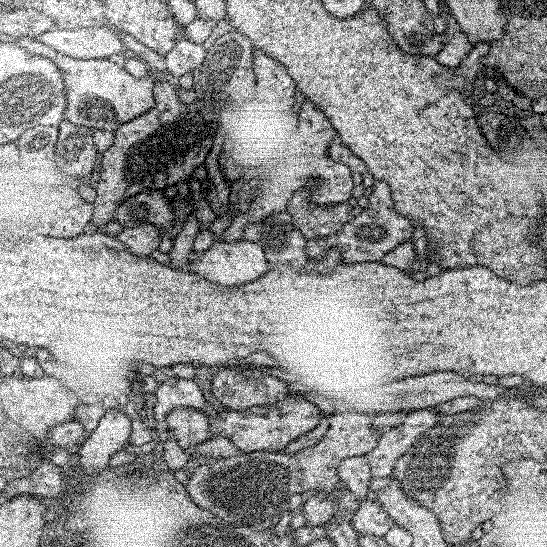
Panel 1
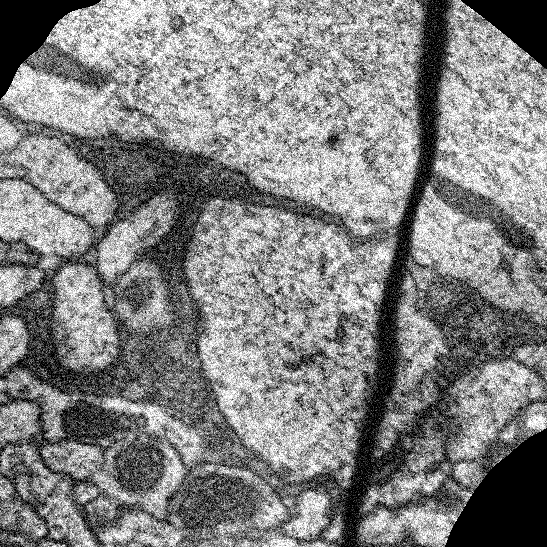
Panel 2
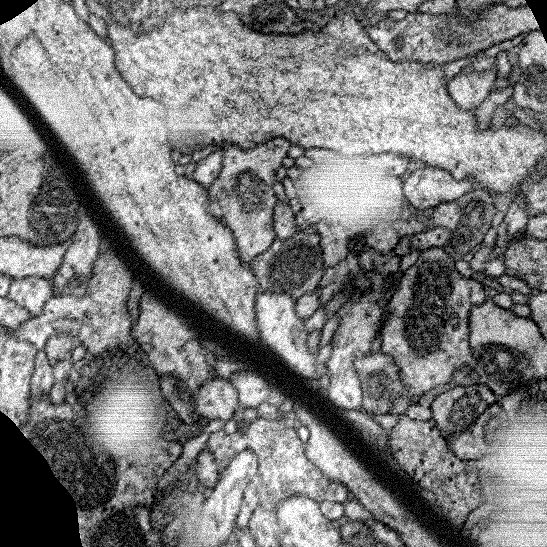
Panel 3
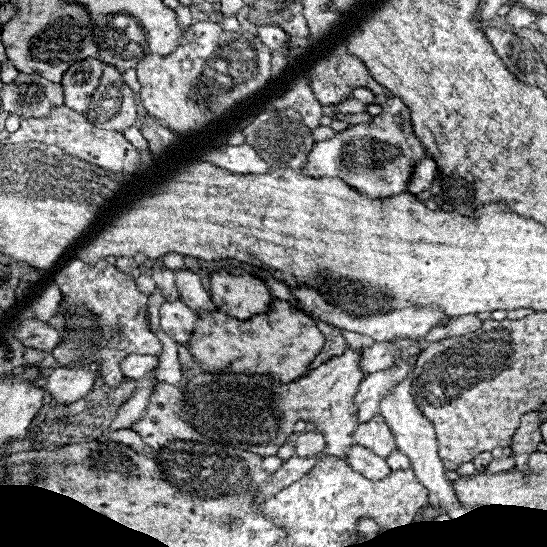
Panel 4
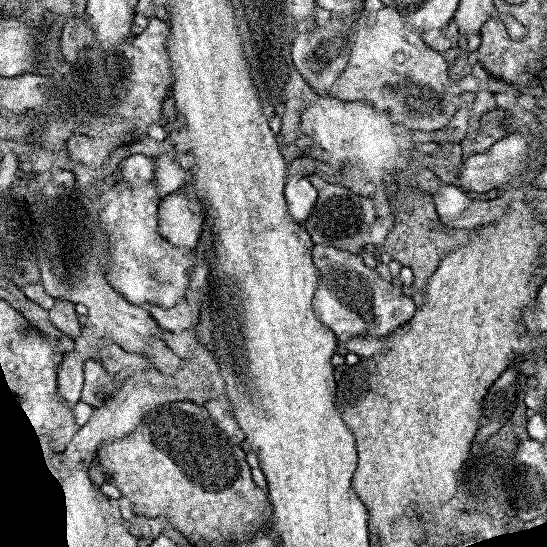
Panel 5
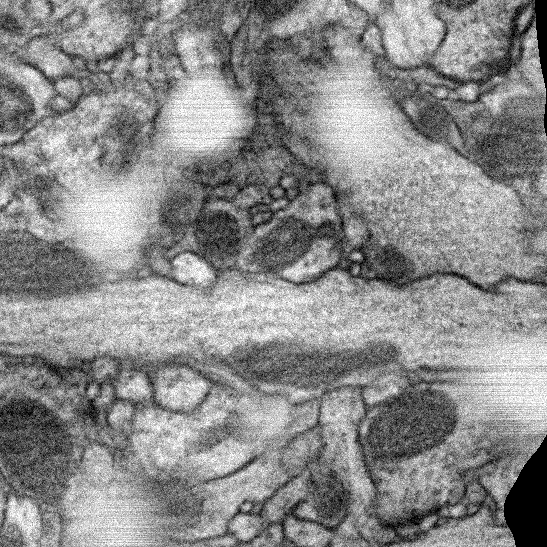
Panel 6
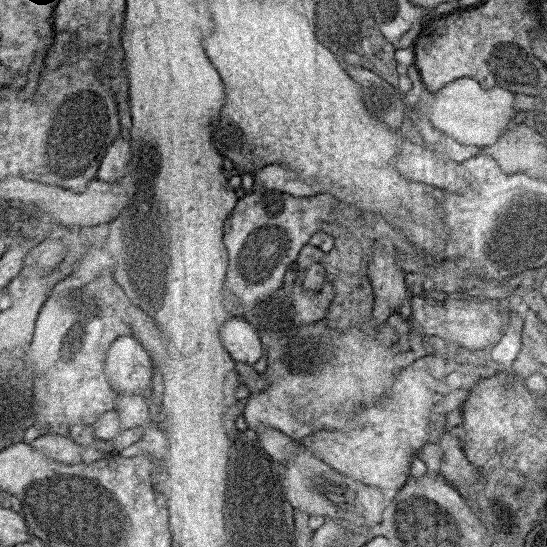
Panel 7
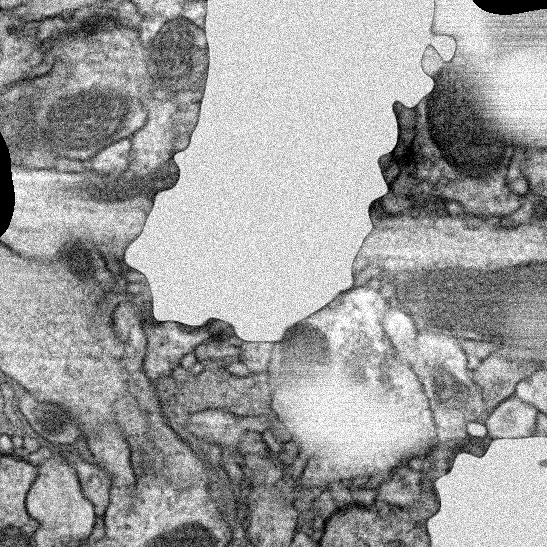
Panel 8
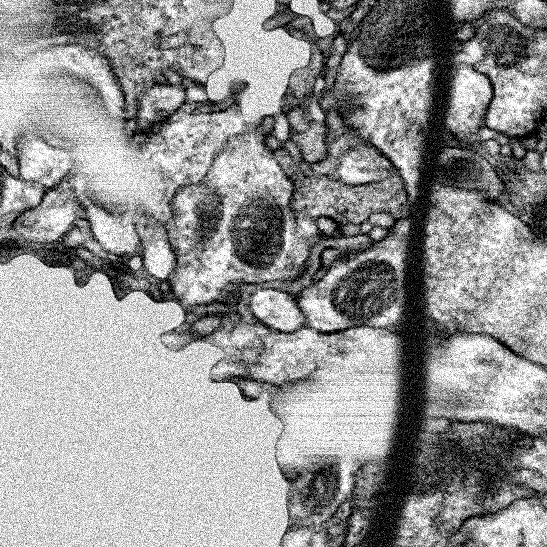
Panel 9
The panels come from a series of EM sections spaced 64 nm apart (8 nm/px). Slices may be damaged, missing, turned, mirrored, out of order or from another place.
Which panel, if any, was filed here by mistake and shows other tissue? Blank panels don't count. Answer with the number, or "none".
2

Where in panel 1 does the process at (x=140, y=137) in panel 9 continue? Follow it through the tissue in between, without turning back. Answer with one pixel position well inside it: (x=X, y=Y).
(x=161, y=149)

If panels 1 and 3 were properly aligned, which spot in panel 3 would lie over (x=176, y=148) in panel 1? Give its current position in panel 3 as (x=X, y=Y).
(x=417, y=309)

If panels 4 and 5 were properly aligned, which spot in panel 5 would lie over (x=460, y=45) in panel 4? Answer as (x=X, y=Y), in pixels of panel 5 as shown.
(x=485, y=351)

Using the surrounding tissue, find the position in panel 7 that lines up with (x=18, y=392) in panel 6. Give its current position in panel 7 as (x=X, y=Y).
(x=131, y=525)

